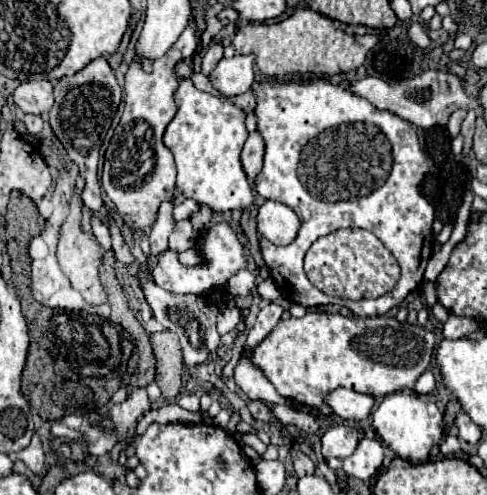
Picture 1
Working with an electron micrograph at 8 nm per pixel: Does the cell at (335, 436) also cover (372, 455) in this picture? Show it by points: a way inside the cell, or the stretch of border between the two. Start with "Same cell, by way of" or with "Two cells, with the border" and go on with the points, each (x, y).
Two cells, with the border (342, 460), (346, 459), (346, 457), (350, 457), (350, 455), (354, 453), (356, 447), (358, 447), (358, 443), (363, 439), (363, 436), (365, 434)

